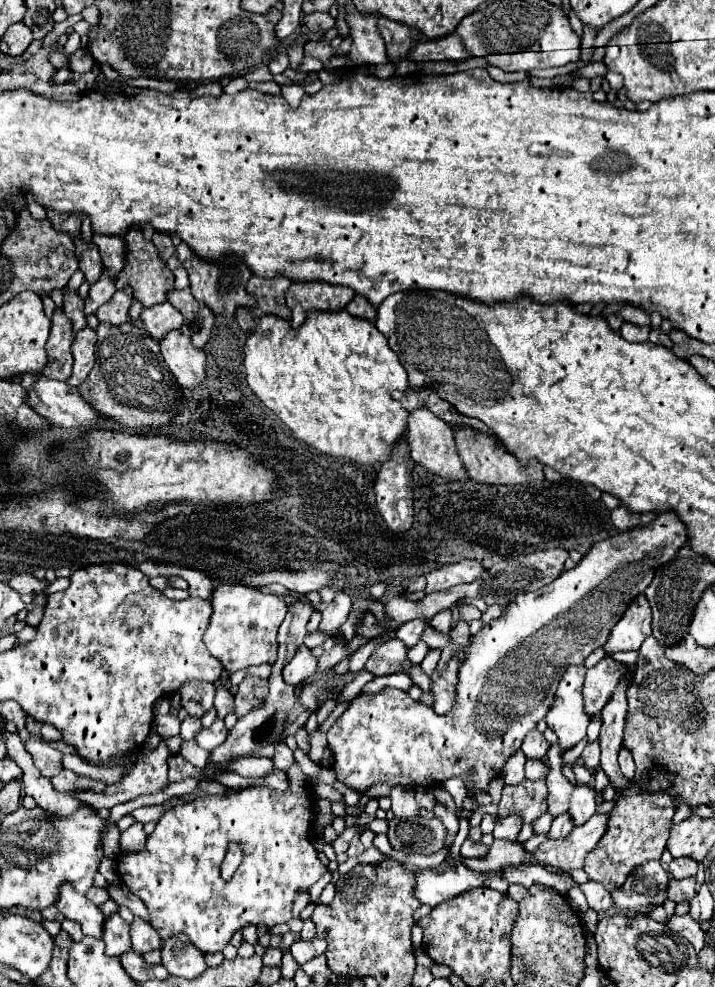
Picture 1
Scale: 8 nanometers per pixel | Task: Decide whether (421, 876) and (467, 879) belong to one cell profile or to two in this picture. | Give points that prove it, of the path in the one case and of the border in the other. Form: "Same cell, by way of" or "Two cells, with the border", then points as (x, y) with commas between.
Same cell, by way of (444, 884)

